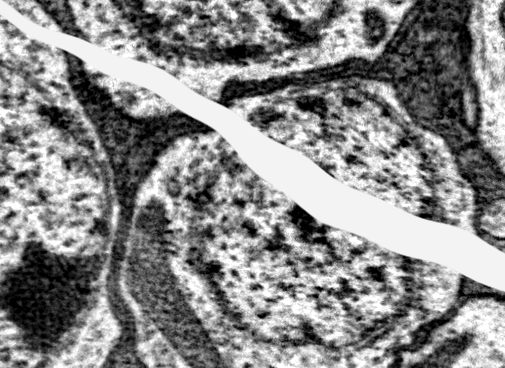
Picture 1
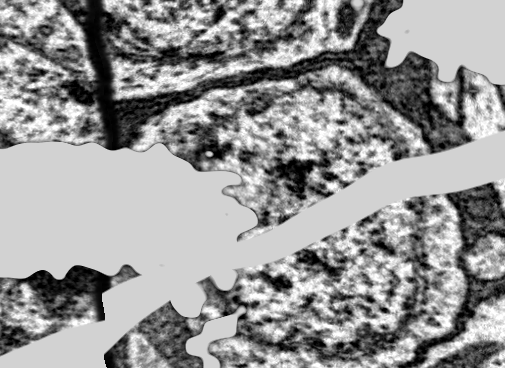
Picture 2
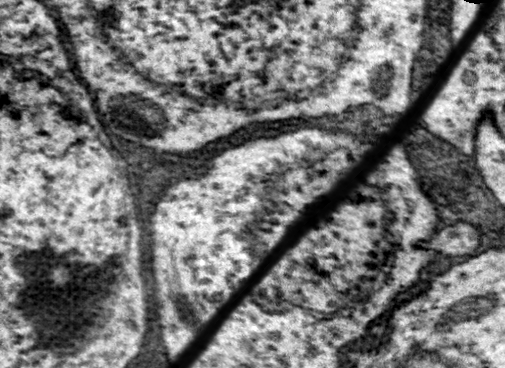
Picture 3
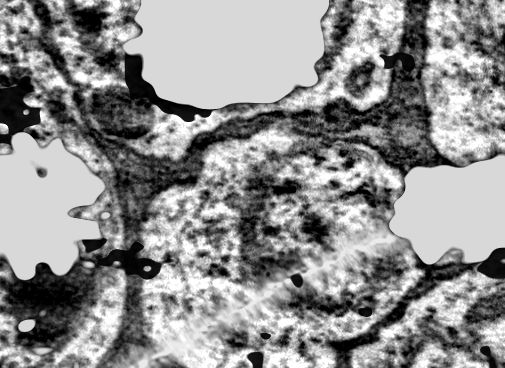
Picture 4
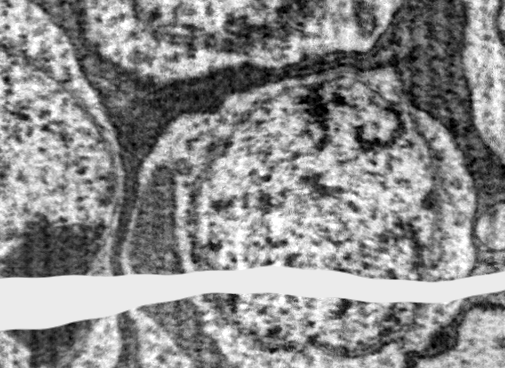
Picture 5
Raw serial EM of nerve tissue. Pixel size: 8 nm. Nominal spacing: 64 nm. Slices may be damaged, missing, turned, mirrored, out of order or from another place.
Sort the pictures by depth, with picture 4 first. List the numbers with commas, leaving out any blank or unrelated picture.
4, 3, 2, 1, 5

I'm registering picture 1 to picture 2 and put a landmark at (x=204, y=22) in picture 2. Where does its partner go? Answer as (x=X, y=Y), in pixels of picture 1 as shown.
(x=233, y=24)

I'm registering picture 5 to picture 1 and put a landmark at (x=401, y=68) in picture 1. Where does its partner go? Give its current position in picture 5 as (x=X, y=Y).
(x=394, y=67)

